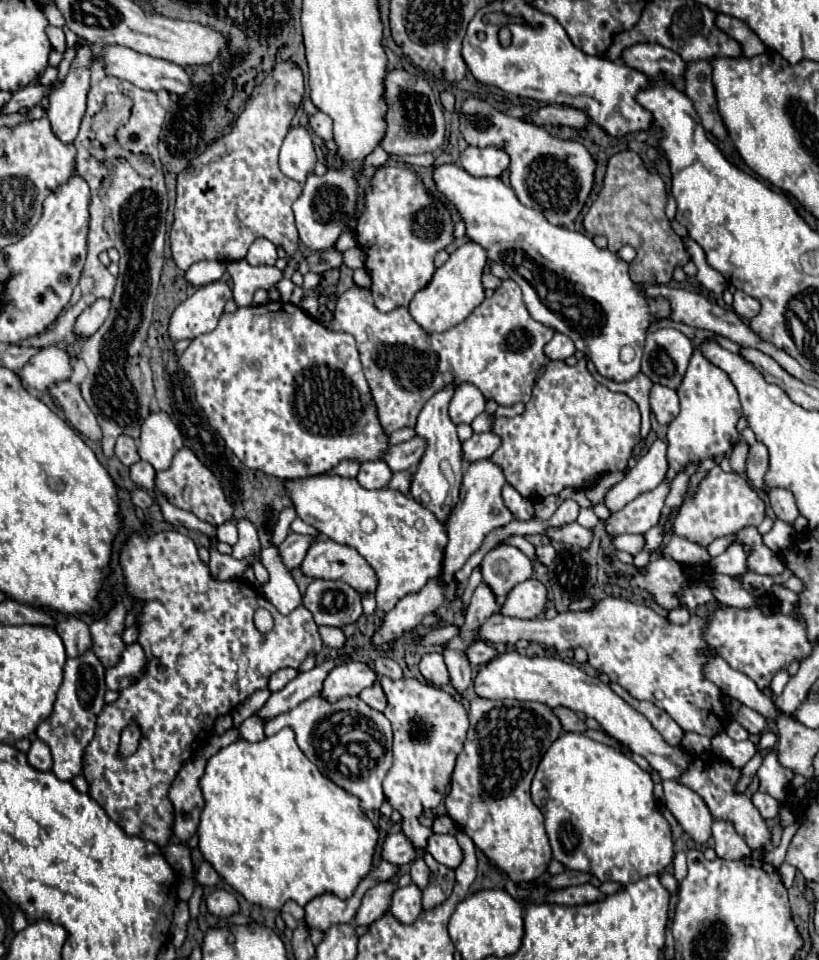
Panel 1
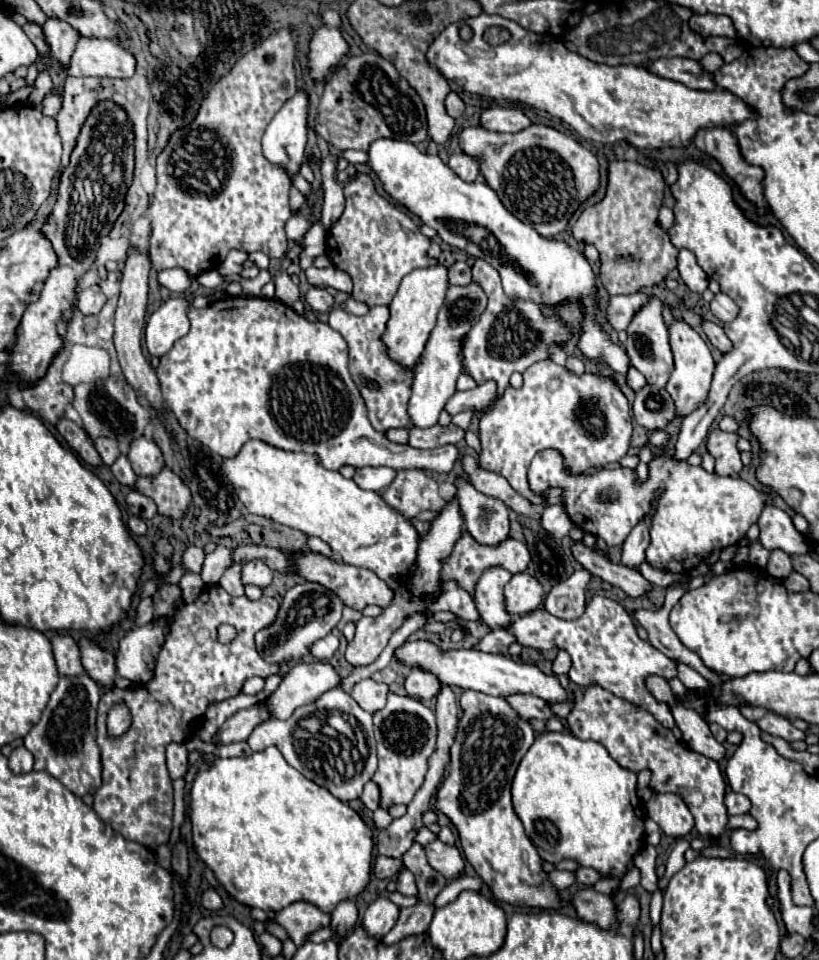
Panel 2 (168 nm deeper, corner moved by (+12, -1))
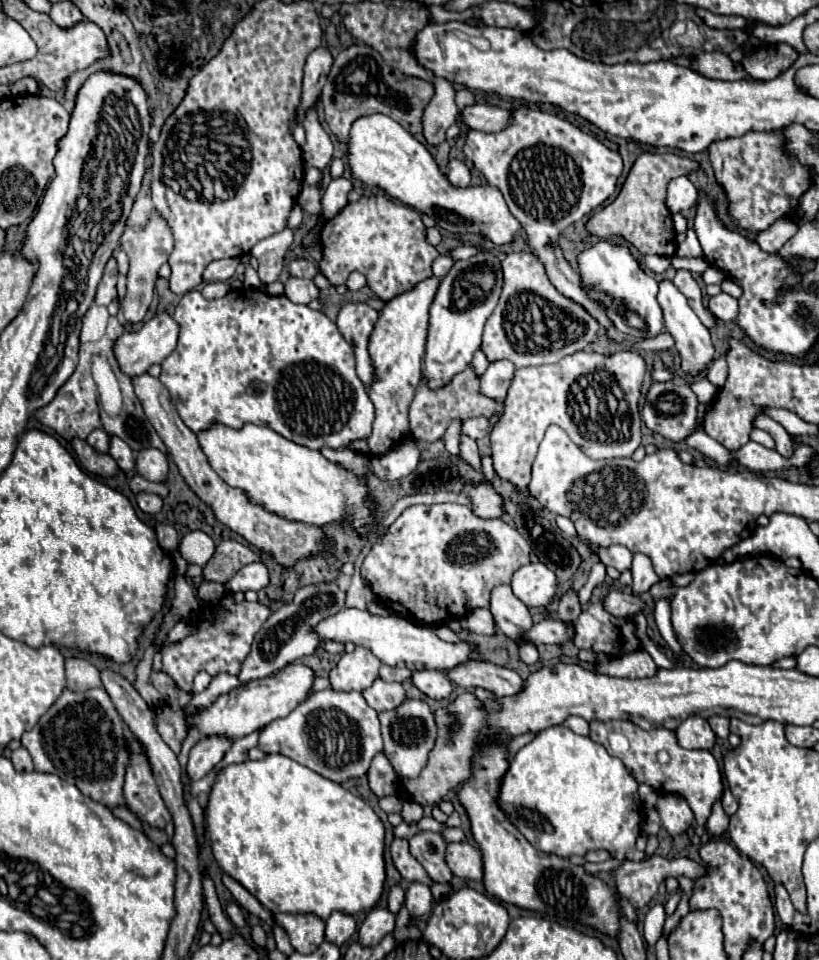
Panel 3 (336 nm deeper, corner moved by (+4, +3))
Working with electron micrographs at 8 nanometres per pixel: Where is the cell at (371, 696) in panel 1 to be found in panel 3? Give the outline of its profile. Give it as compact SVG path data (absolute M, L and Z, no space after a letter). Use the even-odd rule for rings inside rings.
M376 679L372 687L368 687L362 695L366 703L378 713L396 709L406 699L406 691L400 683L386 683L382 679Z

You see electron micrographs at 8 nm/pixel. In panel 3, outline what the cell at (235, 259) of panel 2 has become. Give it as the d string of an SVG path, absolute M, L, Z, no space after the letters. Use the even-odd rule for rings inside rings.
M238 257L212 261L212 263L206 265L206 269L202 273L202 281L206 281L206 283L210 283L210 281L228 281L234 275L238 263L240 263Z

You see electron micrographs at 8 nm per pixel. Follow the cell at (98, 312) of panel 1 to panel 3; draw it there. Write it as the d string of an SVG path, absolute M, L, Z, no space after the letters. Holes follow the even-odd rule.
M112 257L106 263L104 277L102 277L100 285L98 285L98 293L96 293L94 303L98 303L98 305L110 305L116 299L116 279L118 279L118 269L116 269L116 259Z

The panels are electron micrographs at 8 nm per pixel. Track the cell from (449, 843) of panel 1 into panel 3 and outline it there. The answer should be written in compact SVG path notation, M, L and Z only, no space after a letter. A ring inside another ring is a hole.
M450 843L446 861L456 877L472 881L482 879L482 855L480 849L472 847L470 843Z

